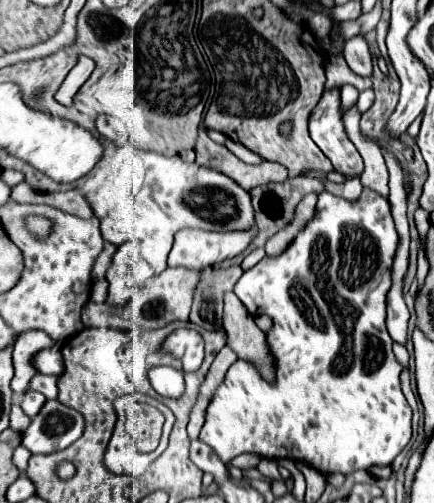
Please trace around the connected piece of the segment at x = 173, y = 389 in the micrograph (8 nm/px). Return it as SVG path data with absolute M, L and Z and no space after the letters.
M158 366L149 371L151 386L163 397L178 398L185 391L183 371L169 366Z

